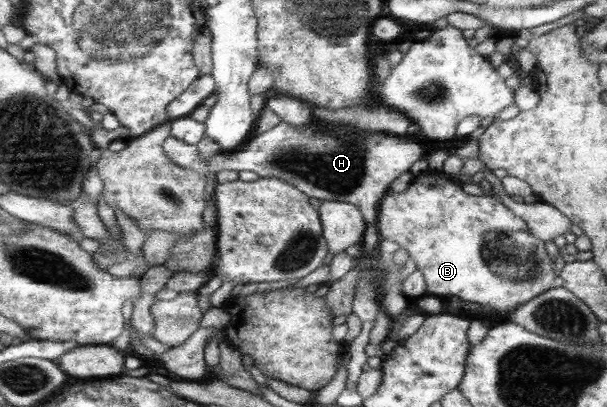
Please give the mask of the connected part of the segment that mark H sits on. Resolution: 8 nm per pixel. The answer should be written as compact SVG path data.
M316 118L310 119L305 125L293 125L282 121L278 126L264 134L255 135L238 152L224 154L221 151L214 154L210 160L202 160L198 145L190 145L168 136L163 145L167 156L183 168L191 169L200 175L214 175L224 170L234 170L238 173L244 171L256 172L260 177L276 178L295 185L296 188L307 193L311 198L320 201L343 201L354 204L360 208L367 221L367 232L364 238L362 258L365 258L365 270L353 304L353 312L363 323L360 334L349 344L348 354L351 361L345 365L347 379L344 388L354 391L360 377L364 374L362 366L368 362L368 342L373 324L376 322L380 310L379 291L379 246L381 245L381 232L379 231L379 208L383 199L391 192L391 186L397 179L409 172L411 166L423 157L418 143L406 142L408 138L399 138L385 132L367 132L362 128L357 132L354 140L344 140L333 131L330 123Z

